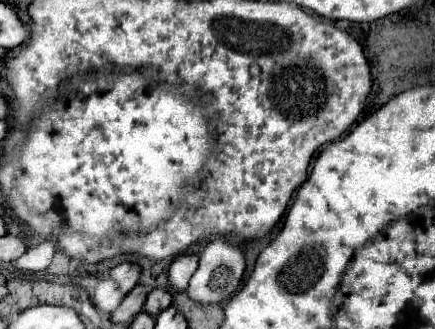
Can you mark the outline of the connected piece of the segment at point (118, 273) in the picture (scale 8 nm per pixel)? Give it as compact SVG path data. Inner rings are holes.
M122 262L122 264L118 264L116 268L110 270L110 278L114 282L118 282L118 286L124 294L128 294L138 284L140 266L136 262Z

